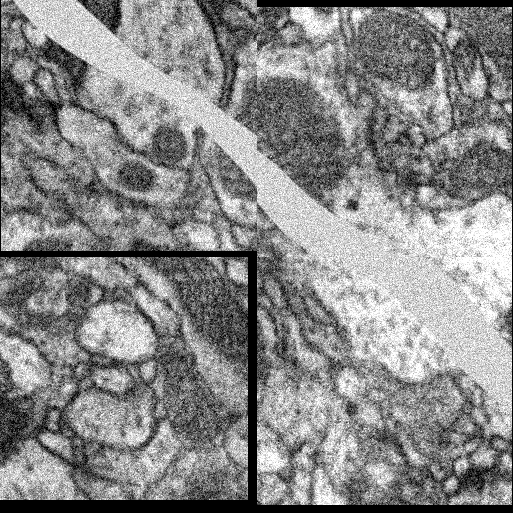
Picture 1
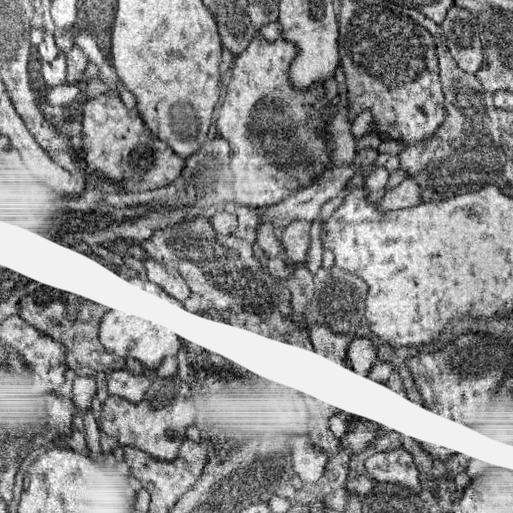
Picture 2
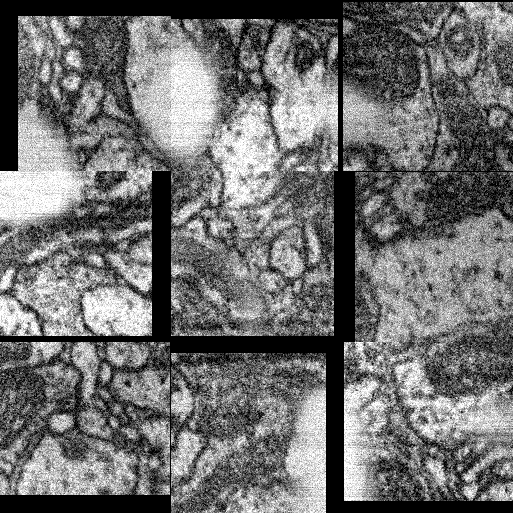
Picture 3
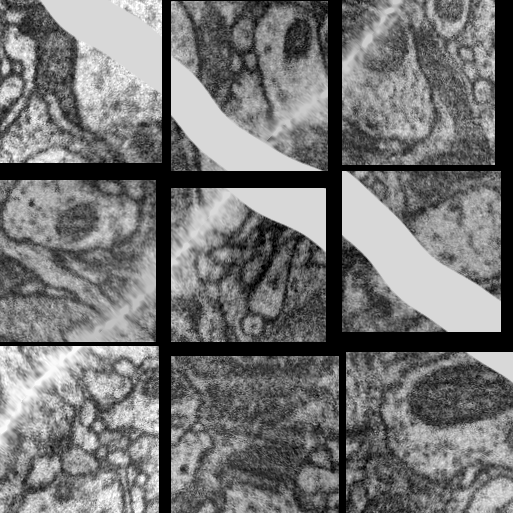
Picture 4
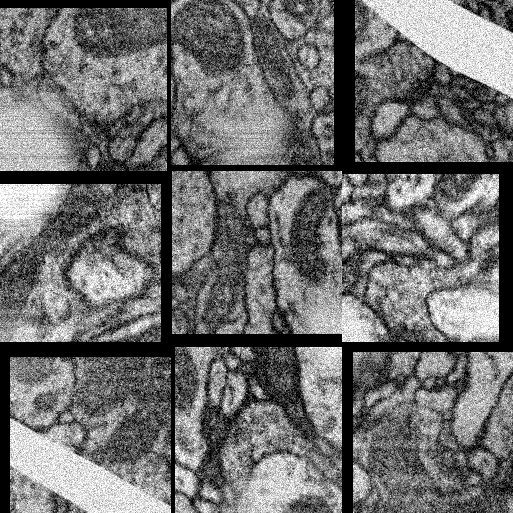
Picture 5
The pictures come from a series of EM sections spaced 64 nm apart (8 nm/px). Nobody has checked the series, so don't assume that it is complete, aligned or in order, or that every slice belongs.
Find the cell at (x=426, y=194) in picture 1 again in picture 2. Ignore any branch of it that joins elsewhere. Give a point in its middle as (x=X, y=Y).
(x=405, y=196)

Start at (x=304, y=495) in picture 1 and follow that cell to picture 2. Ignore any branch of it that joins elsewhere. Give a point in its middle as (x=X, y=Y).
(x=331, y=350)

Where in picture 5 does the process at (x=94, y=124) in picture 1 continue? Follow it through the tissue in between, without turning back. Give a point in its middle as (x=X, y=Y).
(x=287, y=502)

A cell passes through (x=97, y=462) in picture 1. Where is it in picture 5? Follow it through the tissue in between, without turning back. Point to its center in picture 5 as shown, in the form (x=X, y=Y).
(x=27, y=493)

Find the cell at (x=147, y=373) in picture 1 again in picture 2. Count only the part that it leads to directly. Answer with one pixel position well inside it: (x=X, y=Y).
(x=169, y=368)

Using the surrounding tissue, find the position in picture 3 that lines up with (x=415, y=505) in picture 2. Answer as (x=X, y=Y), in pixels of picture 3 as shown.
(x=420, y=483)

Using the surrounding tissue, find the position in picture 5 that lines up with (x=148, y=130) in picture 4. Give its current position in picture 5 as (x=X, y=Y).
(x=191, y=267)

